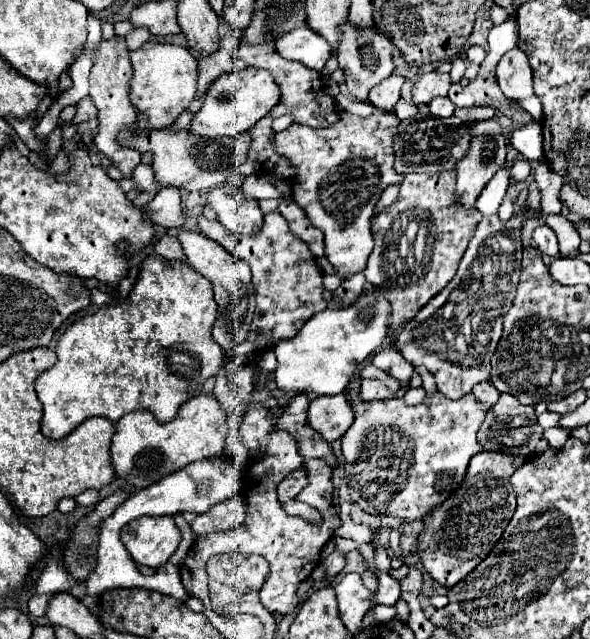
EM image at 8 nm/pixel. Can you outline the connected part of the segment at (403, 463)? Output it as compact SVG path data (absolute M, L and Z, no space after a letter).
M355 374L355 378L345 388L345 396L355 412L355 422L341 438L349 494L355 504L367 514L387 514L405 520L423 520L427 516L427 510L439 506L439 502L449 498L451 492L463 482L471 456L481 450L477 442L477 430L483 424L483 418L491 406L479 402L471 392L459 400L451 400L441 392L435 392L431 396L425 396L417 406L405 404L403 398L365 402L359 396L359 388L361 376Z

